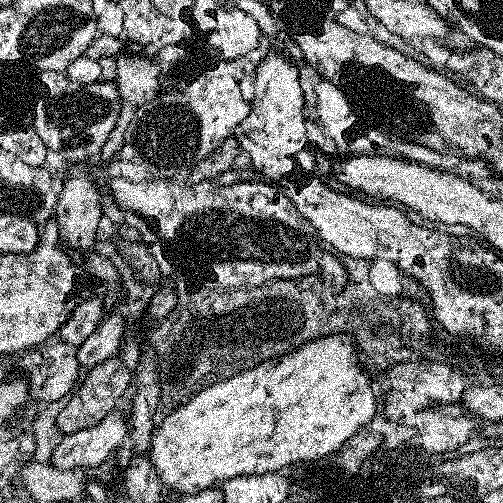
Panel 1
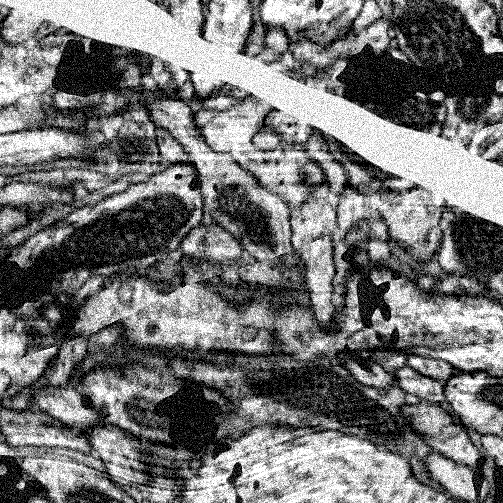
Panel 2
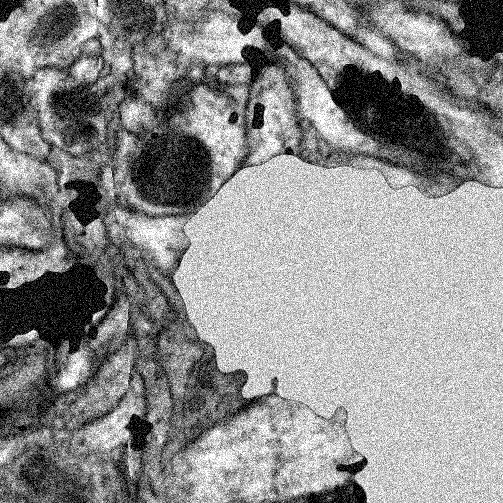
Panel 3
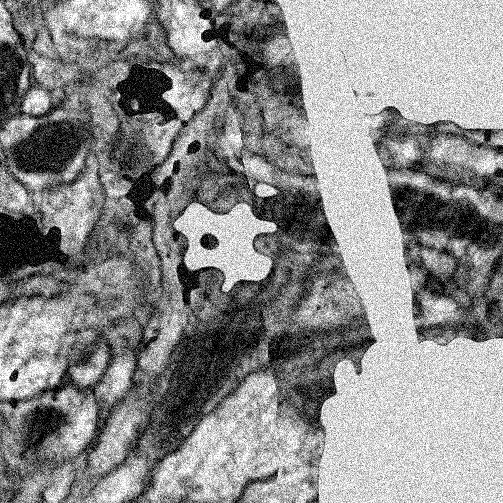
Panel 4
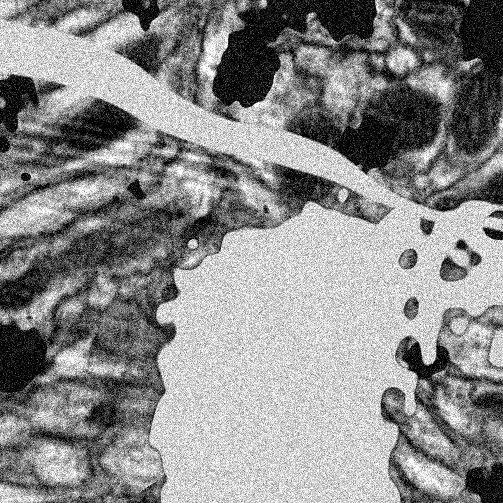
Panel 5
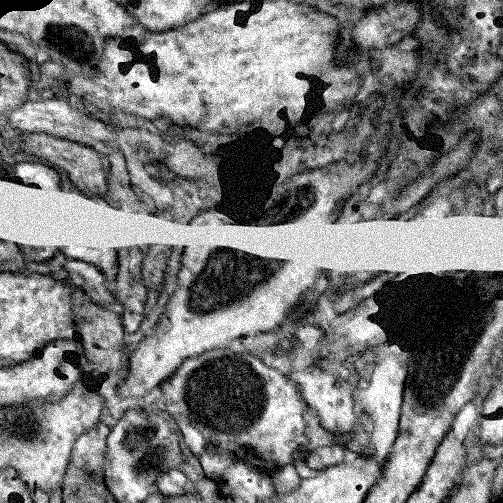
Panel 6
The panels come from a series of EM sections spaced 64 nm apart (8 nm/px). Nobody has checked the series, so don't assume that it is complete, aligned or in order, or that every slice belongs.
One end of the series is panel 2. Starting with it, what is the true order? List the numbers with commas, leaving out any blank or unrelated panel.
2, 4, 5, 1, 3, 6

